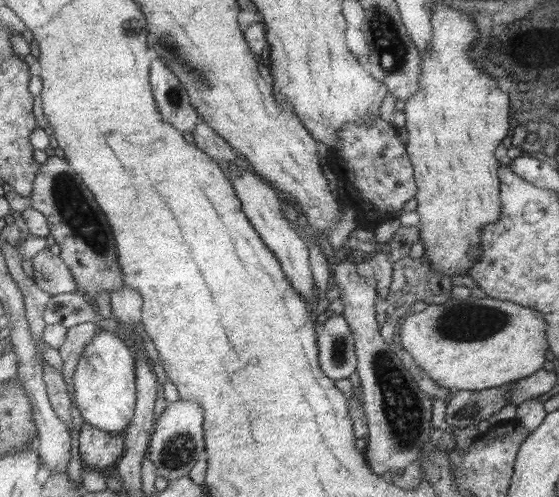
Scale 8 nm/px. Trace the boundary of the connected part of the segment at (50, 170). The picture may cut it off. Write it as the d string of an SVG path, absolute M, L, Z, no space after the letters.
M49 156L41 164L29 199L32 201L31 207L46 219L49 233L60 247L59 257L69 267L76 282L76 292L84 292L95 298L101 290L110 295L115 288L123 286L124 278L111 226L93 194L64 158Z

